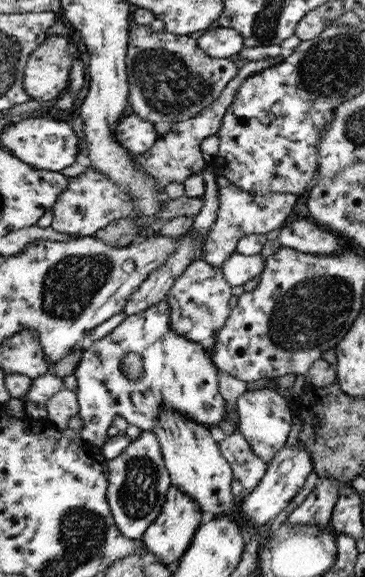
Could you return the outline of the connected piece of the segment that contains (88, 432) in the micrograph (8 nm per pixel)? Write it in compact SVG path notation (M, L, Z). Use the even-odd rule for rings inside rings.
M168 298L161 299L156 306L148 307L141 313L128 316L109 335L83 349L82 358L73 375L78 381L78 415L84 423L79 432L81 440L94 446L101 447L105 444L108 430L116 415L124 417L129 424L140 427L143 431L151 431L158 424L158 412L162 408L174 408L209 429L216 427L229 415L224 395L221 393L219 371L206 350L206 344L189 341L171 329ZM129 353L136 353L142 357L144 373L138 379L129 379L122 371L122 361Z

